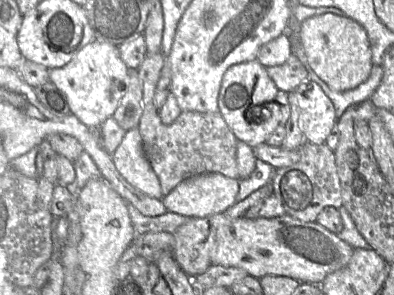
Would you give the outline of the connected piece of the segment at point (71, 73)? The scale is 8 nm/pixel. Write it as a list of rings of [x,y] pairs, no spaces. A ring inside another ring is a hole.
[[[92,40],[66,65],[48,70],[49,81],[65,94],[71,114],[91,129],[98,129],[105,120],[113,117],[130,85],[131,70],[121,59],[118,47],[103,41]]]

